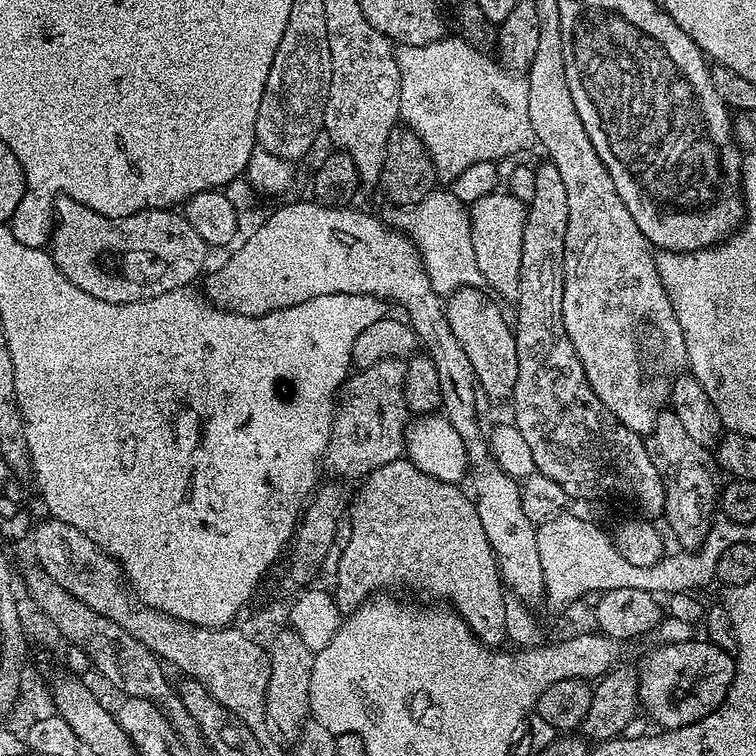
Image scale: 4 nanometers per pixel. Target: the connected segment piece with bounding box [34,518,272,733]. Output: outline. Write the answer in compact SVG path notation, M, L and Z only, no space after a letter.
M45 518L34 532L36 557L58 586L74 598L86 602L106 618L118 622L122 630L130 630L142 646L146 646L165 665L173 664L184 671L185 677L202 682L210 695L230 714L242 718L250 730L259 733L266 724L264 703L270 686L272 657L269 649L251 640L247 631L239 632L236 626L207 628L174 618L162 610L154 610L132 591L123 568L108 552L103 552L82 530L74 530L61 520Z

